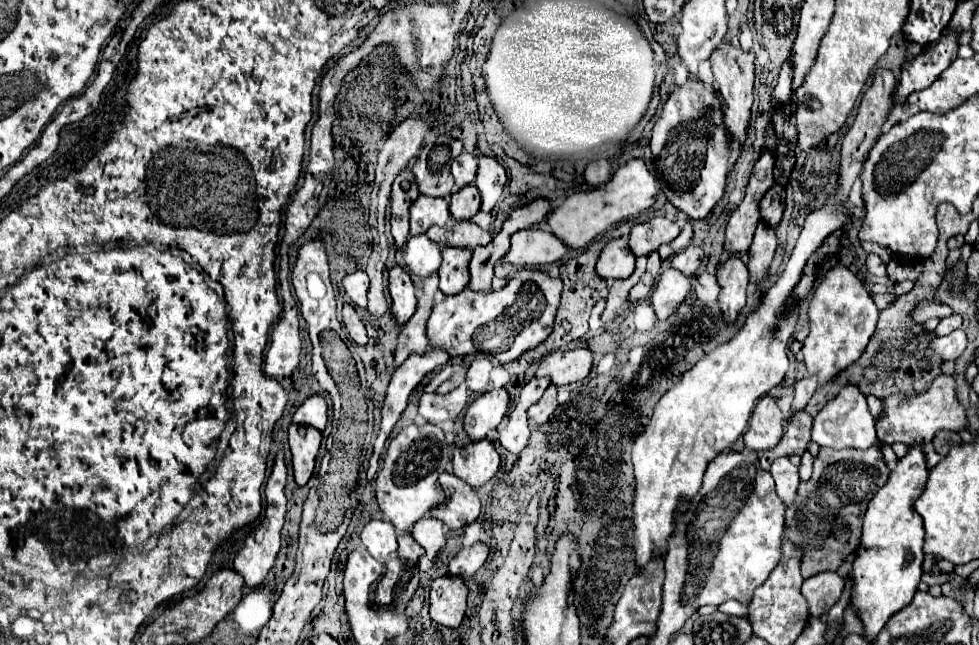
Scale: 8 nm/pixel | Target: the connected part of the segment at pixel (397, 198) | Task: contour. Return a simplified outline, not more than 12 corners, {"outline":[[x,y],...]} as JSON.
{"outline":[[404,168],[392,184],[392,236],[408,240],[408,210],[418,198],[416,180]]}

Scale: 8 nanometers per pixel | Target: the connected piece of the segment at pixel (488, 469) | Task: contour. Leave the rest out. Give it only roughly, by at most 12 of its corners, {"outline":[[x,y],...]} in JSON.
{"outline":[[488,438],[468,442],[452,456],[454,474],[472,488],[500,468]]}

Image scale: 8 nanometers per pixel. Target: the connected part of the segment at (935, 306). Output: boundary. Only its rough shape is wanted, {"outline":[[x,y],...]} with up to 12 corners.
{"outline":[[922,302],[912,310],[912,320],[950,316],[954,310],[940,302]]}

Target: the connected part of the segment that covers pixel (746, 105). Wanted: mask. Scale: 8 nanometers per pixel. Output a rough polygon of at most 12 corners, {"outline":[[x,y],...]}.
{"outline":[[722,42],[710,56],[724,124],[744,142],[754,54]]}

